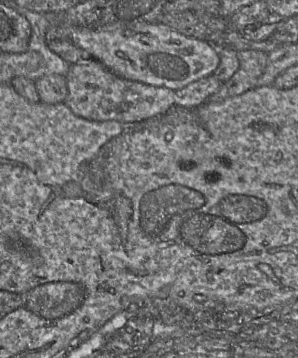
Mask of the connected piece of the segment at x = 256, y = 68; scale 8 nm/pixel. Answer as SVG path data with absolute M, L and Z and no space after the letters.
M245 49L238 51L237 56L238 70L207 101L220 102L256 87L257 80L267 66L268 54L260 50Z

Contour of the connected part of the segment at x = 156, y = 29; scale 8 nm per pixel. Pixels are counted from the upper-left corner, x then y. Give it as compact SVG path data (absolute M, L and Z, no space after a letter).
M43 14L50 18L50 22L57 21L69 30L69 40L83 49L90 58L98 60L107 69L124 79L138 81L156 87L167 87L174 91L205 78L217 69L220 63L219 50L207 41L185 36L169 26L161 23L137 22L129 25L114 24L103 27L79 27L69 24L62 14Z

